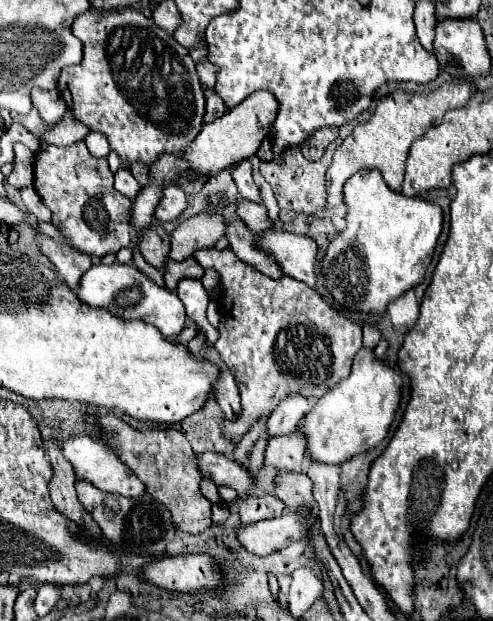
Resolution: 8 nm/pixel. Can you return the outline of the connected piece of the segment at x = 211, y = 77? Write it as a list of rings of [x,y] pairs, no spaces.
[[[208,54],[202,58],[202,62],[196,68],[198,68],[198,74],[200,74],[200,82],[212,90],[214,88],[214,82],[216,82],[218,68],[208,62]]]

